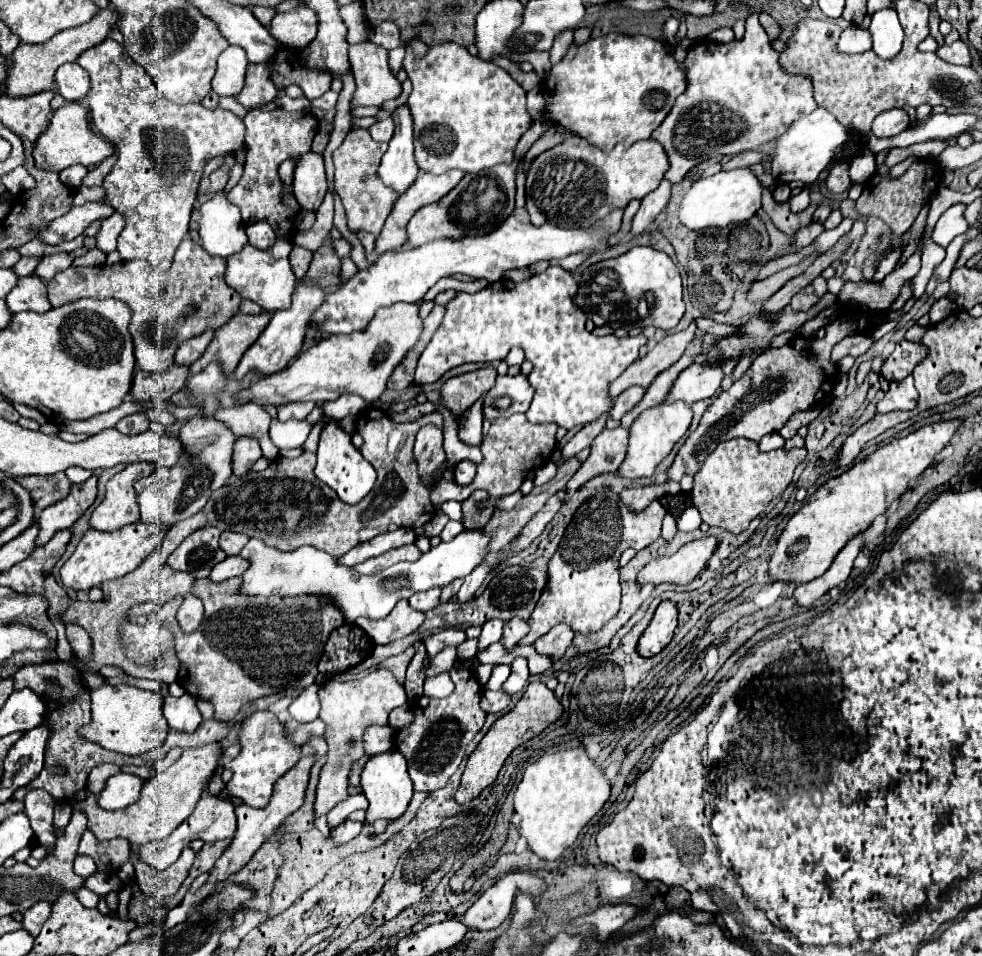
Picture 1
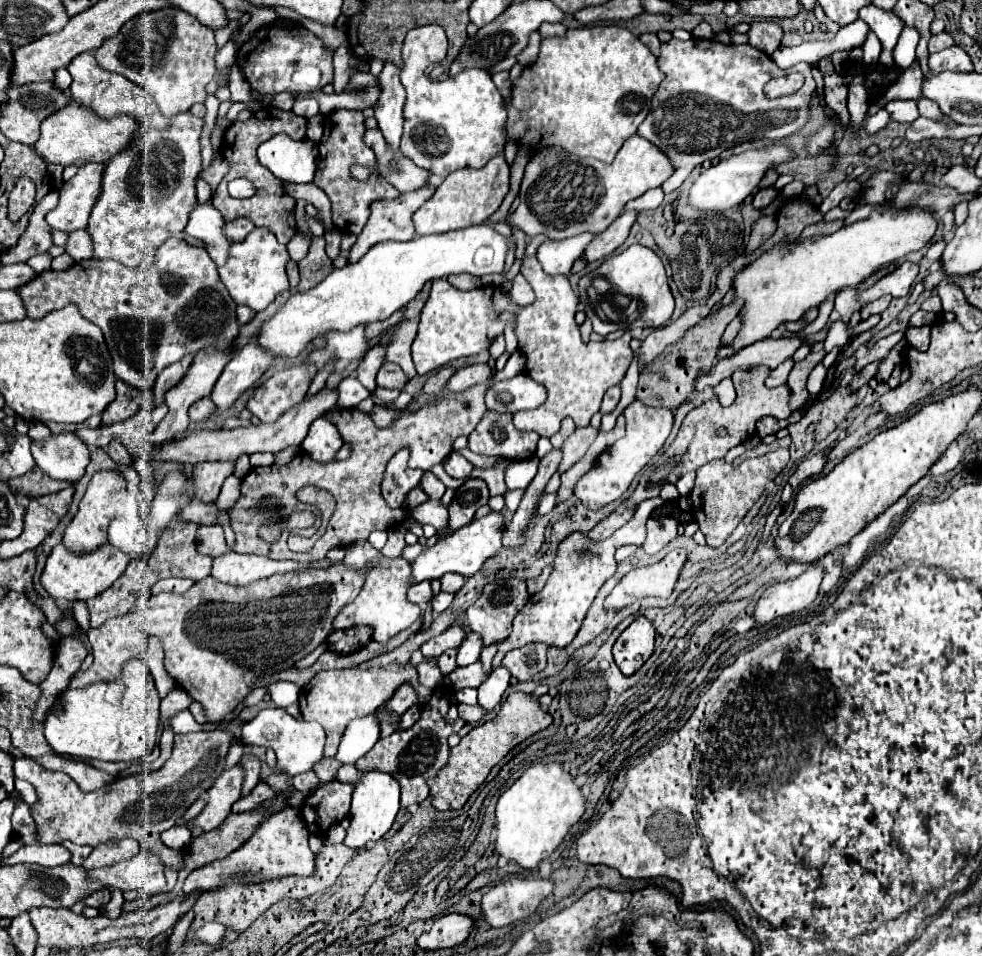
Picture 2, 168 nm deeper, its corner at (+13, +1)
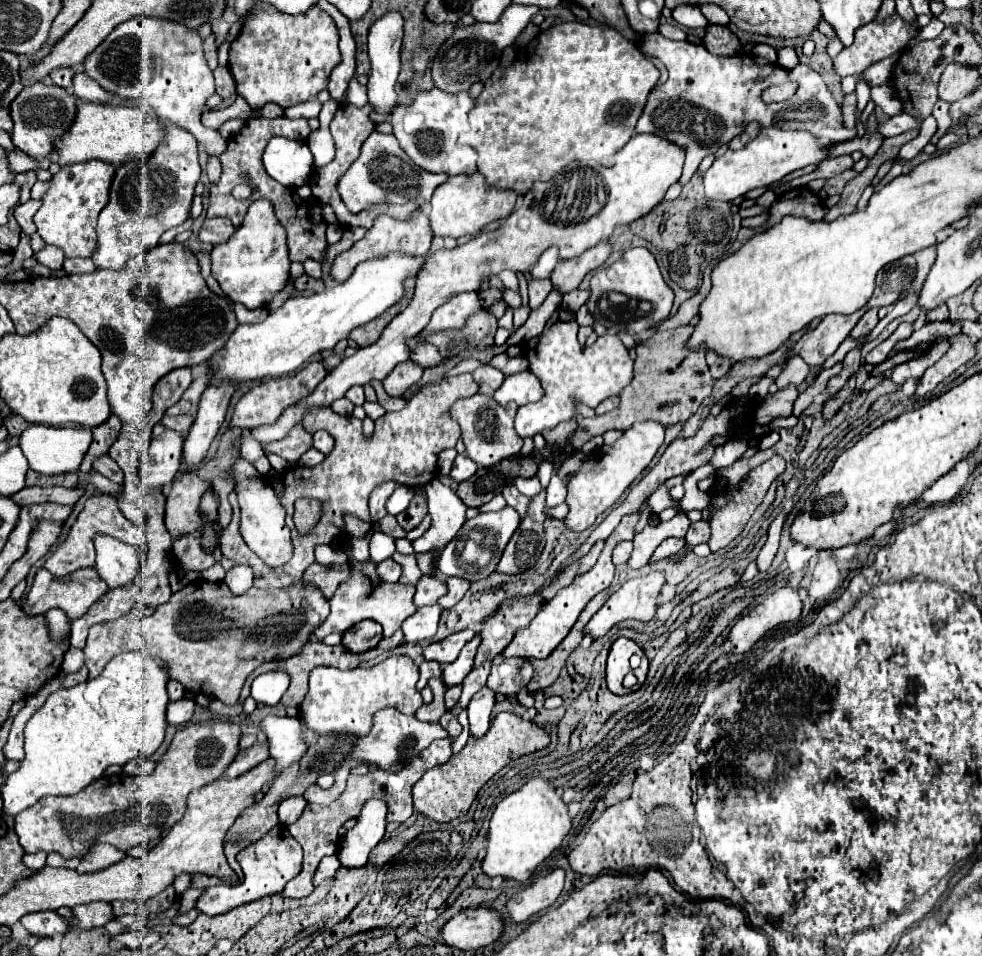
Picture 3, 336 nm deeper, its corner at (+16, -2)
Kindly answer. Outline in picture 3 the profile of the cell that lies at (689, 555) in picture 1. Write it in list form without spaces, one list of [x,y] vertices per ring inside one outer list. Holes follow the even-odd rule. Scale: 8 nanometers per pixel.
[[[650,572],[644,578],[632,578],[626,584],[620,586],[618,592],[614,592],[608,602],[592,616],[592,620],[588,622],[588,626],[584,628],[584,634],[588,634],[592,640],[602,638],[608,630],[612,630],[612,626],[616,626],[622,620],[638,620],[642,624],[648,624],[654,618],[654,612],[658,608],[658,594],[660,588],[664,586],[664,574],[662,572]]]

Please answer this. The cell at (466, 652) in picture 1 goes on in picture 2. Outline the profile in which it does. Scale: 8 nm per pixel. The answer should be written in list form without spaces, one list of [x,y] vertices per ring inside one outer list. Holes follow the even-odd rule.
[[[449,649],[447,653],[443,653],[437,661],[439,661],[439,667],[445,675],[449,675],[457,665],[455,665],[455,657],[457,657],[457,649]]]

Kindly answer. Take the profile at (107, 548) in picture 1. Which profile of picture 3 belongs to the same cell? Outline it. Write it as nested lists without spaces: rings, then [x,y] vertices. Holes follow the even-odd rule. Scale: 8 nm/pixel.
[[[40,568],[34,576],[34,584],[22,604],[22,612],[26,616],[44,616],[48,610],[52,608],[60,608],[68,620],[74,620],[74,618],[80,618],[88,612],[88,608],[106,592],[104,588],[104,582],[98,578],[98,576],[92,576],[92,578],[82,578],[82,580],[56,580],[48,570]]]

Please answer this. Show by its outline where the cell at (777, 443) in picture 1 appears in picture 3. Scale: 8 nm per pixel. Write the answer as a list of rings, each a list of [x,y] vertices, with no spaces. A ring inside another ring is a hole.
[[[706,464],[700,468],[697,468],[684,478],[683,486],[685,489],[685,494],[680,501],[682,511],[702,511],[709,505],[710,496],[706,492],[699,491],[697,483],[700,480],[713,475],[716,471],[717,470],[712,465]]]

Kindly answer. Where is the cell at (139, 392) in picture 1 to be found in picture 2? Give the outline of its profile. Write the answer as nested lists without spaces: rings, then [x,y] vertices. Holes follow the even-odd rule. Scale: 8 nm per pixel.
[[[117,379],[115,385],[117,385],[117,399],[103,411],[103,425],[119,423],[119,421],[133,417],[137,413],[137,409],[141,409],[141,405],[151,401],[151,397],[153,397],[151,393],[143,393],[143,391],[127,385],[121,379]]]

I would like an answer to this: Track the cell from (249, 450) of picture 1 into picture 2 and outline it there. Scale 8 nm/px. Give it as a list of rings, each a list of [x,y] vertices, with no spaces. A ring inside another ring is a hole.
[[[205,461],[193,467],[193,481],[195,489],[191,497],[203,497],[203,501],[215,501],[221,485],[227,475],[235,471],[235,463],[231,461]]]

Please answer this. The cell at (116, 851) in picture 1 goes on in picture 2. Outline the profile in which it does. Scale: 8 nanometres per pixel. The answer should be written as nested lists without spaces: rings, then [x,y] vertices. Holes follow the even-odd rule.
[[[63,841],[61,845],[67,847],[73,853],[73,857],[71,857],[71,863],[73,865],[83,865],[83,861],[87,859],[87,855],[93,851],[93,847],[79,847],[79,845],[71,843],[71,841]]]

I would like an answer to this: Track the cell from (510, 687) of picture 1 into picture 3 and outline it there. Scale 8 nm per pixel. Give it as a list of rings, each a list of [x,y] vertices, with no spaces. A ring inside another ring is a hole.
[[[482,688],[468,704],[468,720],[470,720],[470,736],[480,740],[490,728],[490,712],[494,708],[494,692],[490,688]]]

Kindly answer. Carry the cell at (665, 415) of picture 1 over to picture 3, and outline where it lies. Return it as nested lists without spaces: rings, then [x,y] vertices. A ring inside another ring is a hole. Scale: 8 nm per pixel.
[[[636,422],[630,430],[626,430],[612,446],[602,446],[600,450],[592,452],[588,460],[584,460],[582,468],[574,472],[568,480],[568,516],[564,518],[566,526],[572,532],[584,532],[590,528],[596,518],[606,512],[622,494],[624,490],[642,474],[642,470],[652,462],[656,450],[664,442],[664,426],[656,422]]]

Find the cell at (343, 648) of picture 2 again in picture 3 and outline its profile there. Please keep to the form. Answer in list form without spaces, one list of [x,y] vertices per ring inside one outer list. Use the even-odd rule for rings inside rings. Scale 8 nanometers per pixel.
[[[364,620],[364,622],[352,626],[348,632],[344,632],[342,644],[350,652],[364,652],[364,650],[376,648],[380,642],[380,636],[382,636],[380,624],[374,620]]]

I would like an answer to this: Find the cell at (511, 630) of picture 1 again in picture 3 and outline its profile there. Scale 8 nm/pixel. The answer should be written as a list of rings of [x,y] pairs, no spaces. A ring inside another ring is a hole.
[[[484,662],[480,668],[474,668],[466,678],[464,678],[464,682],[462,682],[462,696],[460,696],[460,700],[456,702],[456,706],[450,710],[454,716],[458,716],[466,706],[468,706],[468,702],[470,702],[470,698],[486,684],[486,678],[488,678],[488,674],[490,674],[490,662]]]

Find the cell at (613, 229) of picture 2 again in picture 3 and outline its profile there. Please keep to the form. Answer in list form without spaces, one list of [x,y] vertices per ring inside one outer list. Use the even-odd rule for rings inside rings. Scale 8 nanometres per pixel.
[[[600,242],[594,248],[590,248],[588,252],[584,252],[582,256],[578,256],[576,260],[558,262],[556,268],[550,274],[552,286],[560,294],[568,294],[568,292],[576,290],[580,286],[580,282],[584,280],[584,276],[588,272],[596,270],[598,266],[602,266],[608,256],[610,256],[610,244],[608,242]]]

